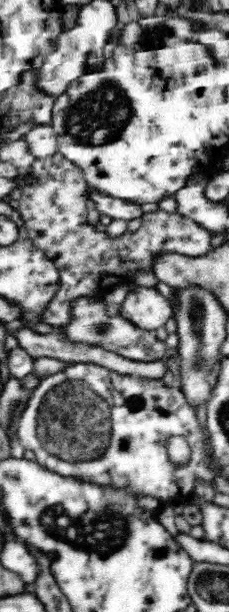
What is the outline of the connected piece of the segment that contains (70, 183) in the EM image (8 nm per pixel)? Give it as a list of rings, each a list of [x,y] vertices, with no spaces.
[[[63,154],[36,159],[32,163],[30,171],[37,181],[31,185],[21,187],[21,198],[19,200],[18,212],[24,221],[29,239],[33,245],[45,252],[58,267],[59,289],[54,293],[51,301],[42,313],[42,321],[53,325],[53,327],[63,327],[71,319],[71,301],[79,295],[92,295],[93,297],[104,297],[110,289],[128,284],[135,271],[146,269],[149,271],[153,265],[153,259],[163,253],[172,251],[189,257],[201,257],[209,252],[209,243],[212,236],[202,229],[194,219],[181,215],[178,211],[174,213],[158,210],[145,212],[142,215],[141,227],[135,233],[127,232],[123,237],[110,238],[101,231],[96,231],[95,227],[88,222],[87,201],[89,200],[90,188],[84,175],[72,161],[63,157]]]

